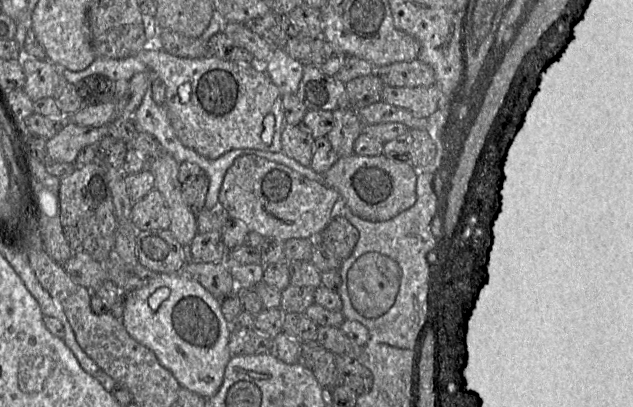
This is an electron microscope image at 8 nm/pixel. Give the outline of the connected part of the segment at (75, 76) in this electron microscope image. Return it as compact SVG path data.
M135 56L123 59L97 57L85 70L73 72L61 69L61 75L72 85L78 84L82 79L93 74L100 74L116 80L129 80L138 73L149 71L147 66Z

